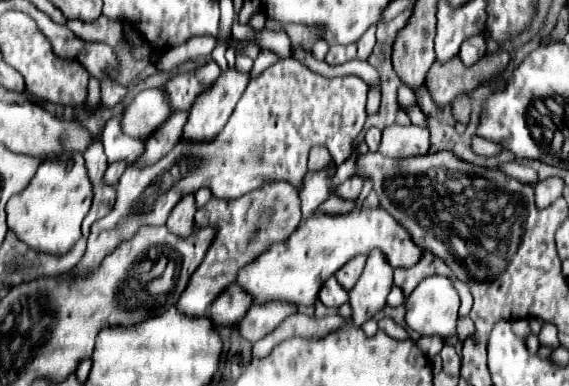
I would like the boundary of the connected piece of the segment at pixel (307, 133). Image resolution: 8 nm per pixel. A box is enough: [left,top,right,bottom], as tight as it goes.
[75,59,369,273]

